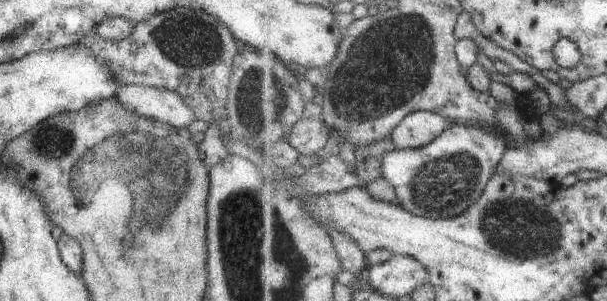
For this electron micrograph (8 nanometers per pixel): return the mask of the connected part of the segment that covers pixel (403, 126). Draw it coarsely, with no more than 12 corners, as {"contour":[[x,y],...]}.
{"contour":[[431,111],[405,117],[391,133],[396,149],[418,149],[451,126]]}

